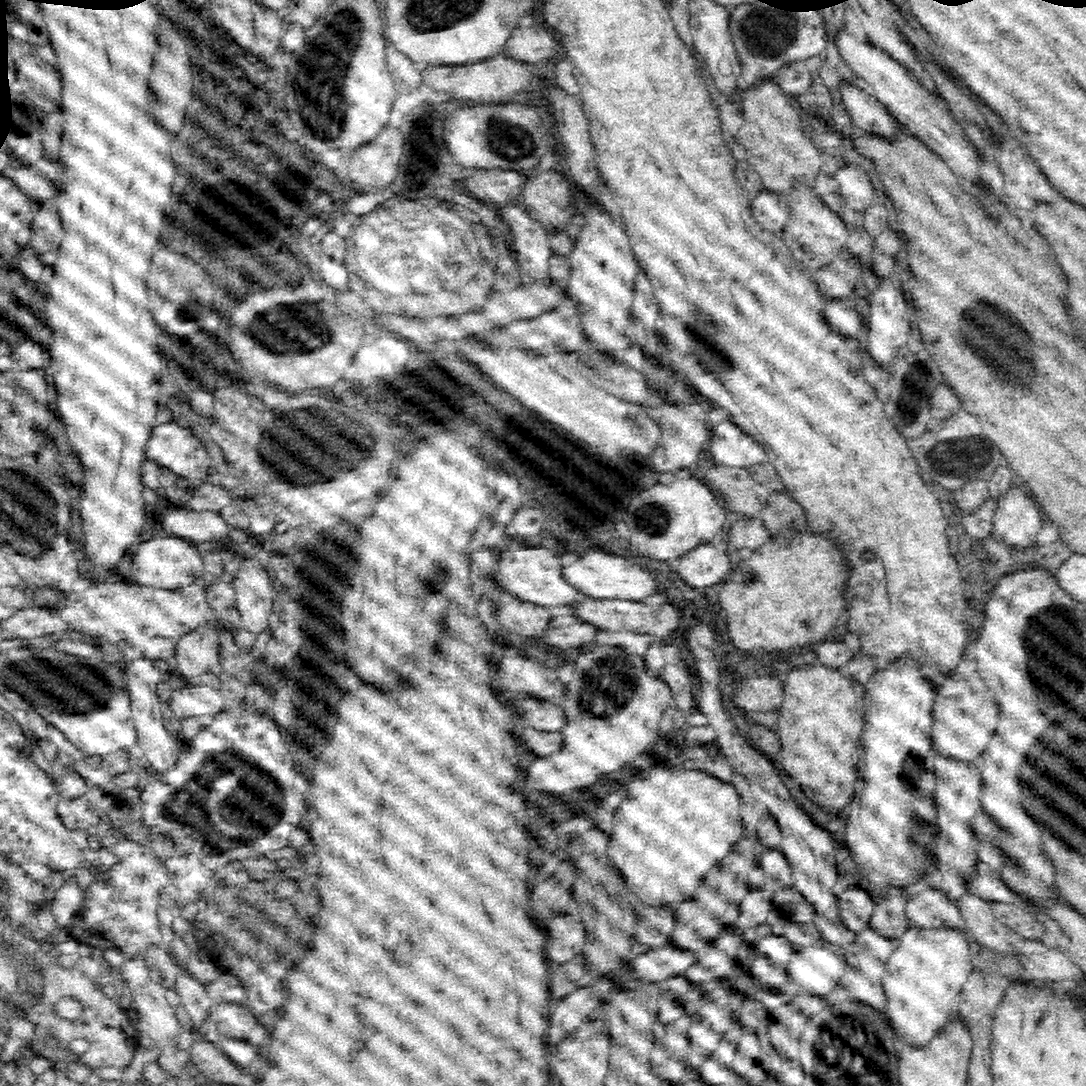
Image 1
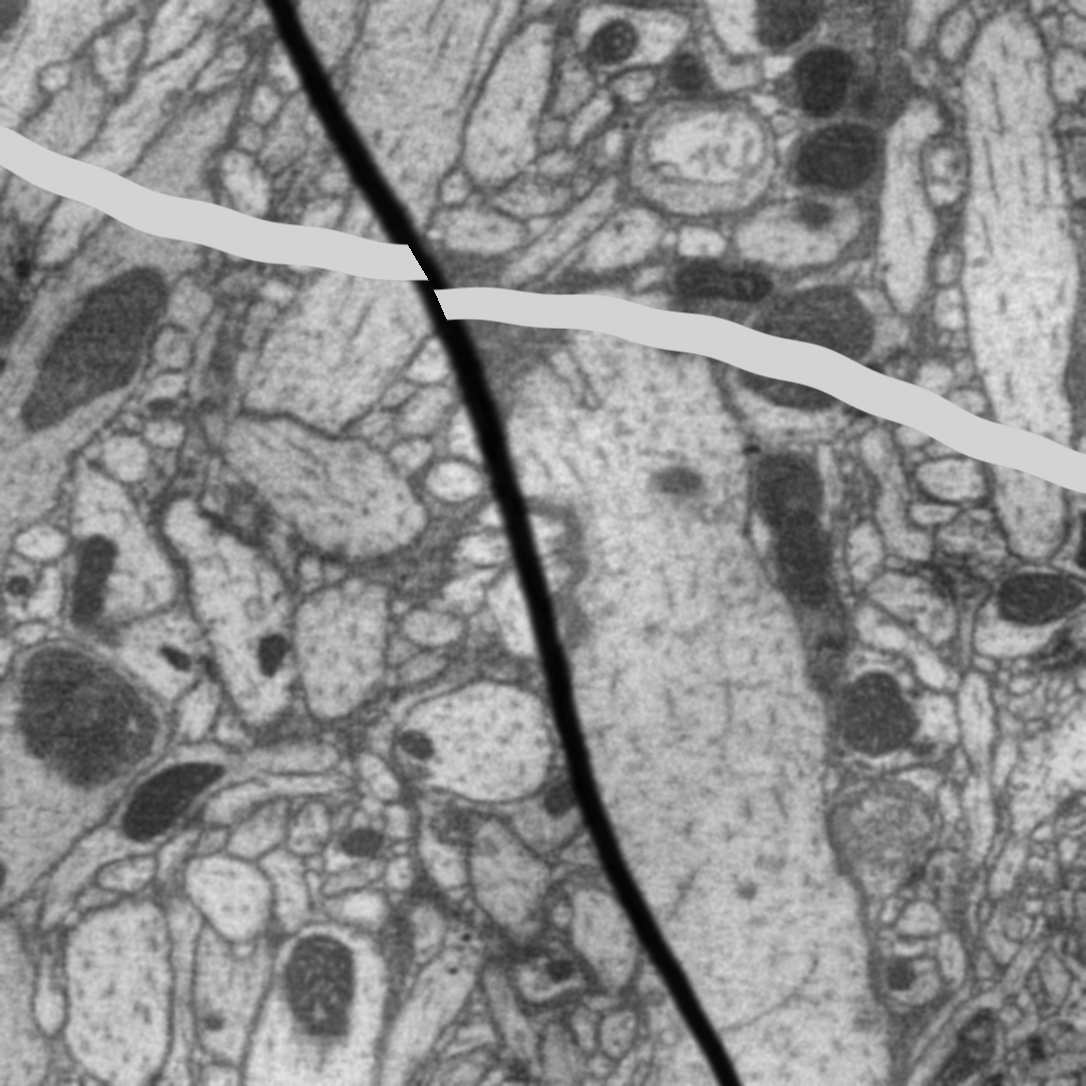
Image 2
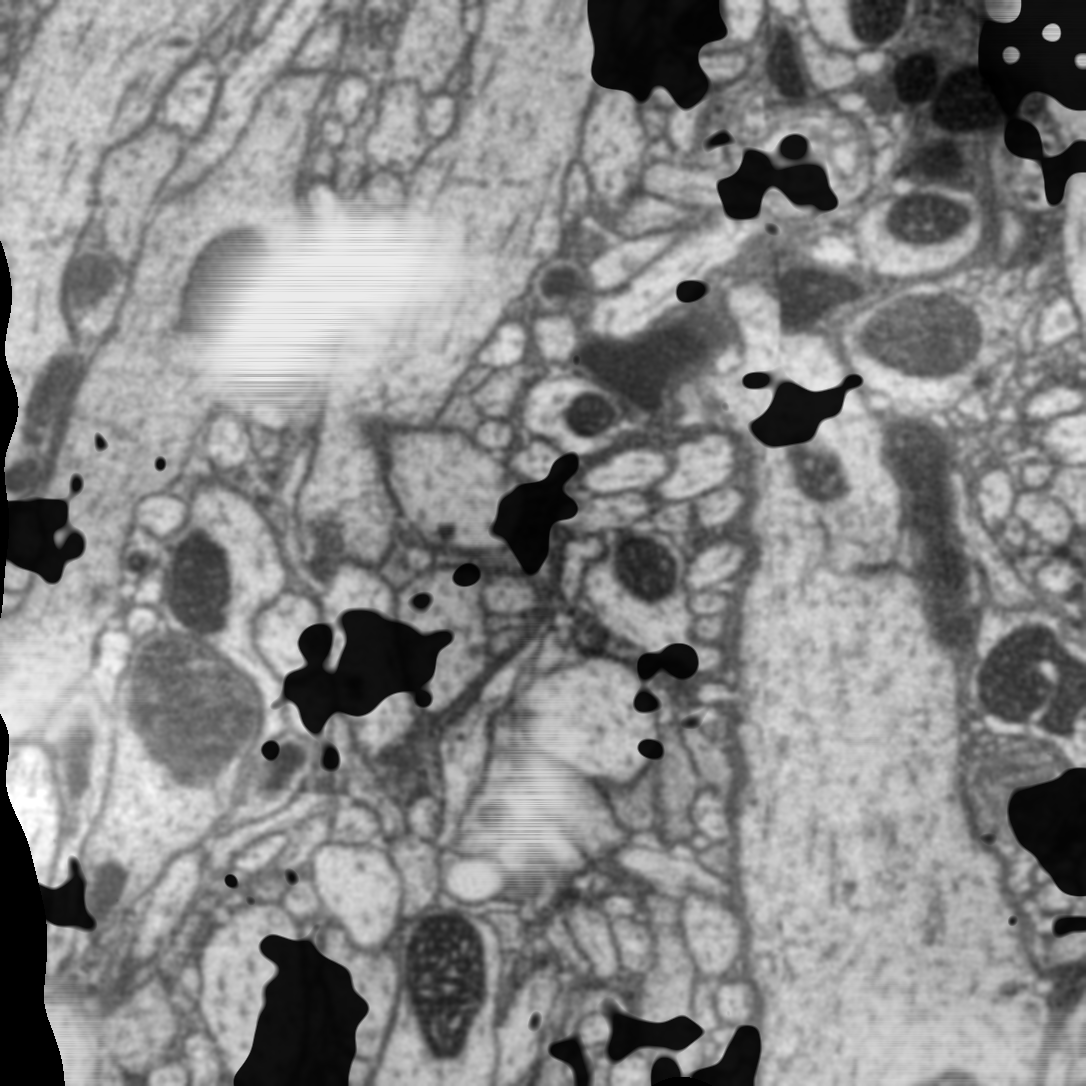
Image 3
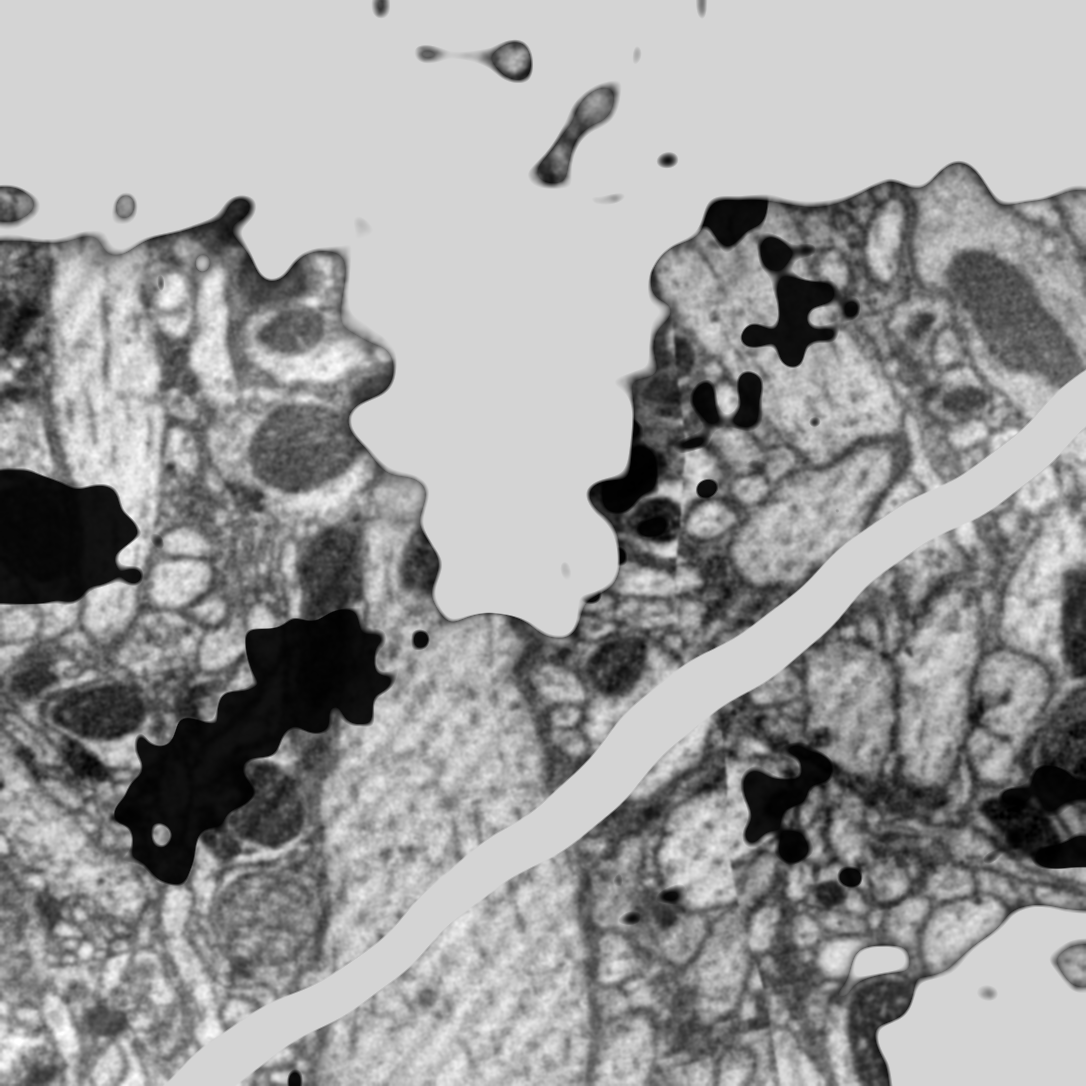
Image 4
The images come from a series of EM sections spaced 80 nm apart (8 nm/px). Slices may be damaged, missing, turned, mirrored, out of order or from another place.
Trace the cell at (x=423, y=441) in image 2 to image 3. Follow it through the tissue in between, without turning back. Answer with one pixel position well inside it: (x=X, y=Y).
(x=497, y=434)

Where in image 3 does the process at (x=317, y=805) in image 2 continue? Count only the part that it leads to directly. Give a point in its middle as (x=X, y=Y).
(x=422, y=814)

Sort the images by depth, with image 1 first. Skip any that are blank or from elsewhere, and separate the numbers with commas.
1, 3, 4, 2

